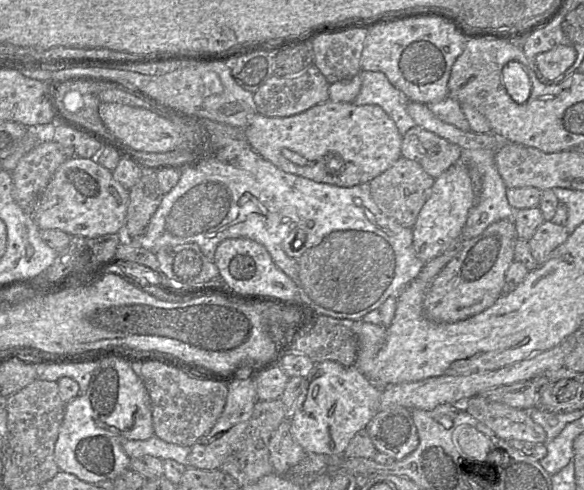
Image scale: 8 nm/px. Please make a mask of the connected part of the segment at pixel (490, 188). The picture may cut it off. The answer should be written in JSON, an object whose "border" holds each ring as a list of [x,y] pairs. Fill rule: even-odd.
{"border":[[[461,150],[459,161],[468,170],[474,191],[474,204],[468,212],[461,237],[469,240],[480,235],[490,224],[503,219],[512,219],[514,209],[506,197],[506,186],[495,164],[496,150]]]}

